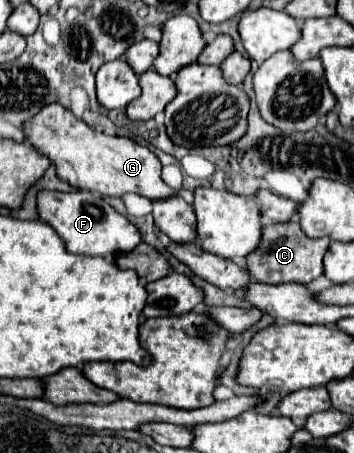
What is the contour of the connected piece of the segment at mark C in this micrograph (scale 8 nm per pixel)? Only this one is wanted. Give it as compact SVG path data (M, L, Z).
M292 219L288 223L276 223L276 225L266 225L262 243L260 247L250 253L248 259L248 271L252 279L260 283L310 283L322 275L322 257L328 249L330 241L324 239L310 239L302 233L298 219Z

